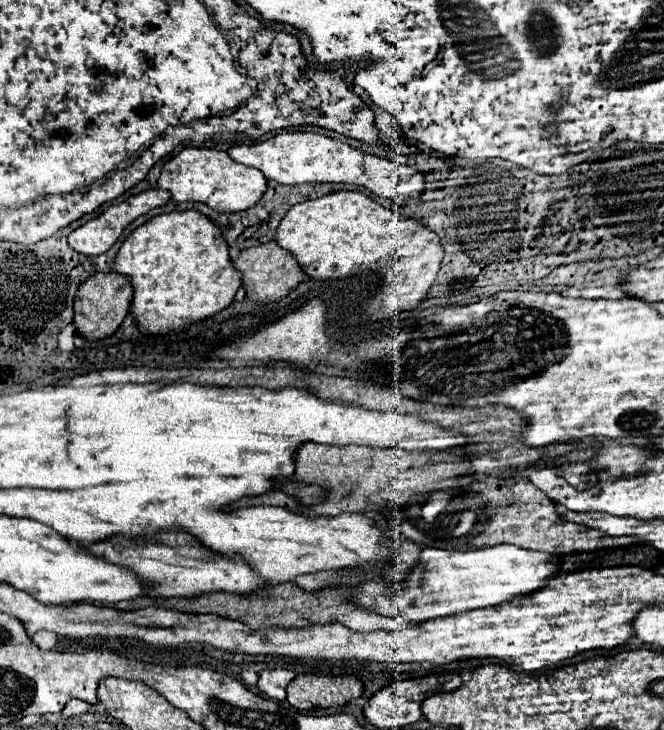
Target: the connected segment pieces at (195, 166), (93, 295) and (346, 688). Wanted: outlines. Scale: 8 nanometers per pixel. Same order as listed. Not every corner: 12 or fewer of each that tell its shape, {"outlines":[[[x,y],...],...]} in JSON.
{"outlines":[[[188,146],[162,166],[176,202],[242,212],[266,178],[222,150]],[[118,272],[80,284],[74,326],[98,340],[130,312],[134,288]],[[300,674],[288,688],[298,710],[348,704],[362,694],[354,676]]]}

